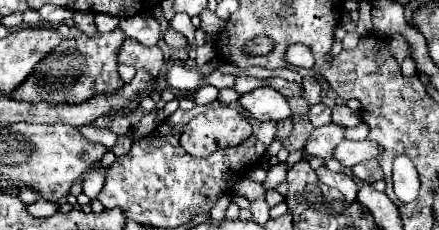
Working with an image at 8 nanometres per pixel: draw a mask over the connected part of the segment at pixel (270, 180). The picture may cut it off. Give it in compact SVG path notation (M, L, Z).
M278 162L268 170L268 178L264 182L264 188L276 188L280 182L286 180L286 172L288 172L288 164L286 162Z

